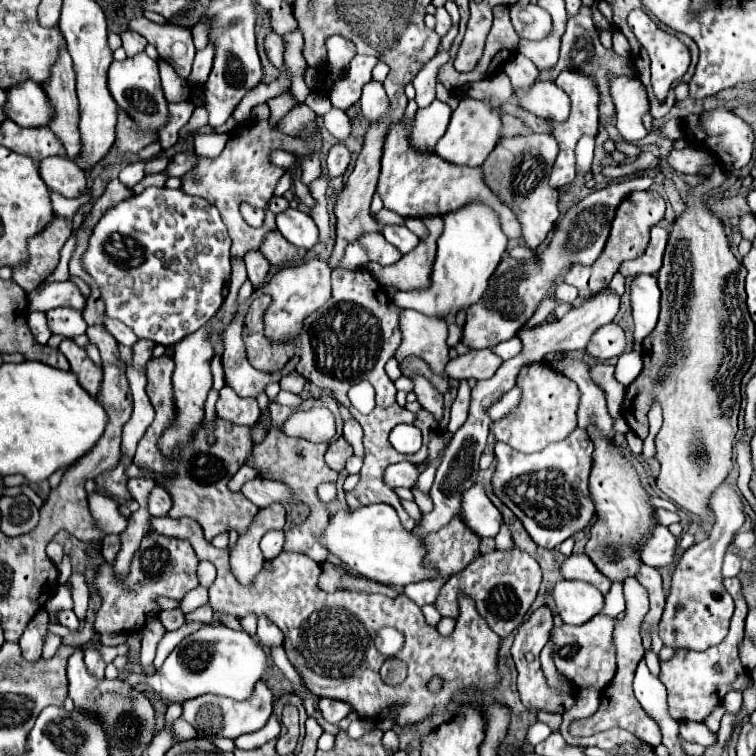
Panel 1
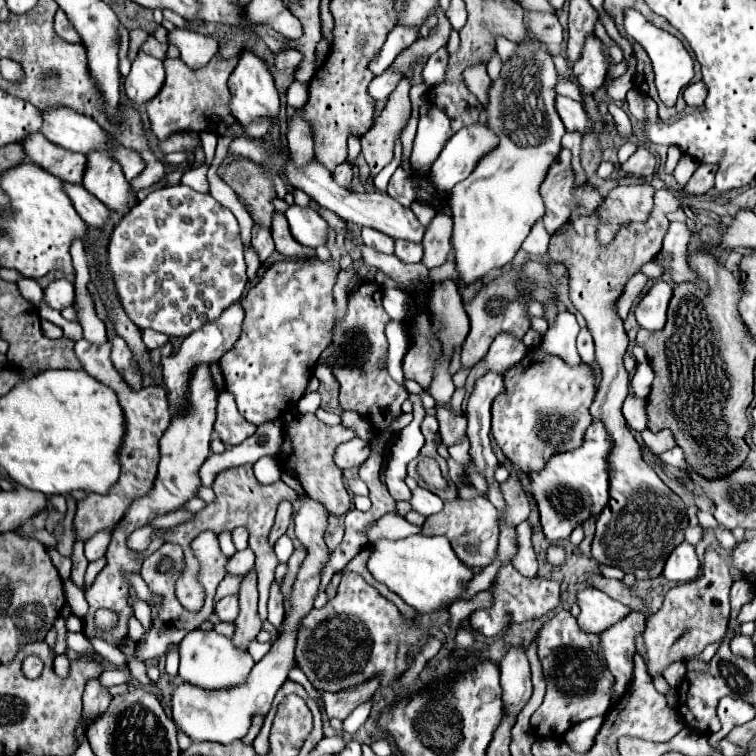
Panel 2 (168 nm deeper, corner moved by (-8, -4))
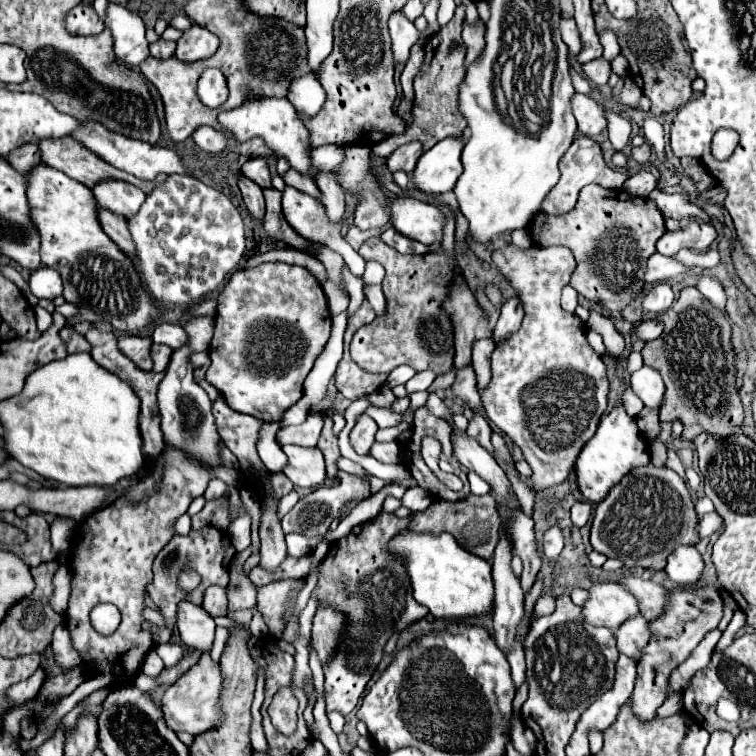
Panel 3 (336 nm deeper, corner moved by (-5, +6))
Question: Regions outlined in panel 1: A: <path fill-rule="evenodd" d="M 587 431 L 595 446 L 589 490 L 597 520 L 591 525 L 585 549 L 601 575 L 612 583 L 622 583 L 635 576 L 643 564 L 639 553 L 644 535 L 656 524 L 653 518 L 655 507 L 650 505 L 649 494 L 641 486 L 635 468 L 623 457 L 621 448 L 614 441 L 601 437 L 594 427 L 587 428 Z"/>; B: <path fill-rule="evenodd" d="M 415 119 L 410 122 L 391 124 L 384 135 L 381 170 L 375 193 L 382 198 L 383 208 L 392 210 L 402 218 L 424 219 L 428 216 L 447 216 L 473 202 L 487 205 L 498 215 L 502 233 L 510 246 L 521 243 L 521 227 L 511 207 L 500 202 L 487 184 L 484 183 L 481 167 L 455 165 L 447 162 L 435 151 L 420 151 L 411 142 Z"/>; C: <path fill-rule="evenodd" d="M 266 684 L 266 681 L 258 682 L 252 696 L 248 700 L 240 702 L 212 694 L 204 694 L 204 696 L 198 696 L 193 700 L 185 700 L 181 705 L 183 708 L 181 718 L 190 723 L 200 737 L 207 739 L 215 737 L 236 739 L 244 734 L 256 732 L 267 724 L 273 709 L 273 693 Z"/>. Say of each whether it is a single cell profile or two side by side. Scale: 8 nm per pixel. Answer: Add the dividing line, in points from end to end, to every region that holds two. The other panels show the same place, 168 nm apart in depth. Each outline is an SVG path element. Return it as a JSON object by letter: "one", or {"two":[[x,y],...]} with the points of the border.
{"A":"one","B":"one","C":"one"}

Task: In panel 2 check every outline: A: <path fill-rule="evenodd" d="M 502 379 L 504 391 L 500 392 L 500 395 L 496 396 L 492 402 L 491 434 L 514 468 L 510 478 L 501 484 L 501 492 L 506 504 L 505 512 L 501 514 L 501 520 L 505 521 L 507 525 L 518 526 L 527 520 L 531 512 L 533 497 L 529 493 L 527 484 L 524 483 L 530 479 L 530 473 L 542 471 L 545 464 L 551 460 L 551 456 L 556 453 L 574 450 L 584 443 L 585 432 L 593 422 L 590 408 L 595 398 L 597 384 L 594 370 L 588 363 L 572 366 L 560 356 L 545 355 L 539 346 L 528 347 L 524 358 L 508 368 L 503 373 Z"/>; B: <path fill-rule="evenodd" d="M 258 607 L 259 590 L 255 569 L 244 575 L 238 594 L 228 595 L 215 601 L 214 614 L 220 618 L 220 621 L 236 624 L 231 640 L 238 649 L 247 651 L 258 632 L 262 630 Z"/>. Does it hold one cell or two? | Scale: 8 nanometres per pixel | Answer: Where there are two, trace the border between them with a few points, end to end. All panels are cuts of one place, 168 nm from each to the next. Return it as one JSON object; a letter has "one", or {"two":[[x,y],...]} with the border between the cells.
{"A":"one","B":{"two":[[238,594],[238,612],[234,621]]}}

